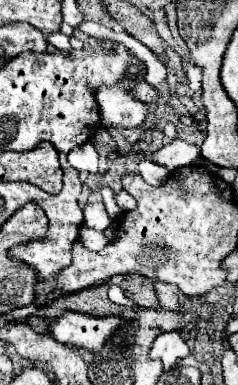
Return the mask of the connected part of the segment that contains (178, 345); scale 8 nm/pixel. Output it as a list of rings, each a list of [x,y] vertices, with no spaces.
[[[178,332],[160,334],[154,340],[154,346],[152,346],[152,352],[150,352],[150,356],[152,358],[160,358],[166,368],[176,366],[176,360],[182,360],[188,354],[190,354],[190,350],[188,350],[186,342],[182,340],[182,336]]]

